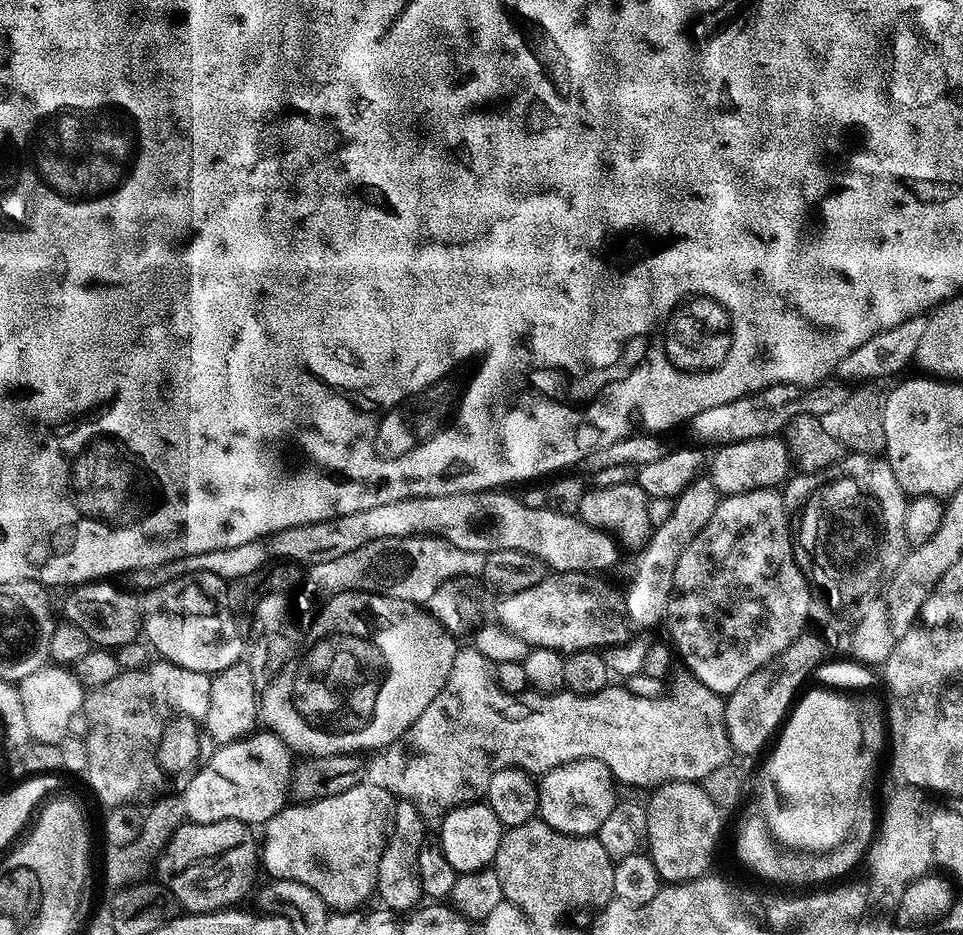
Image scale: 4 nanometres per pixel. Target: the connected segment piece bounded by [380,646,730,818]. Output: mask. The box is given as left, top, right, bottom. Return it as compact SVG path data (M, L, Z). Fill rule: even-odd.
M471 646L461 647L450 666L450 674L446 678L442 690L438 690L434 702L430 702L430 706L426 706L426 710L422 710L422 714L418 718L414 718L414 722L402 733L398 740L383 749L384 765L380 768L381 774L384 775L382 783L387 792L392 793L393 797L408 800L424 817L432 818L432 816L436 816L435 818L440 818L451 808L457 808L459 804L471 804L479 801L488 791L490 778L494 778L494 774L498 774L498 770L503 768L521 768L533 774L543 774L552 768L569 764L572 760L597 760L612 771L613 777L619 783L632 783L634 786L642 786L649 790L655 789L661 784L669 784L679 780L703 782L706 774L710 774L710 770L718 770L718 766L727 764L730 760L728 731L724 725L725 701L706 686L702 686L697 680L693 680L691 675L688 674L684 674L681 680L674 681L672 688L676 691L676 700L666 700L666 698L651 700L650 698L629 694L624 696L625 700L604 700L605 698L595 696L576 696L567 690L551 694L529 690L520 696L508 696L496 685L494 665L486 658L482 658L482 654L478 654L476 648Z

